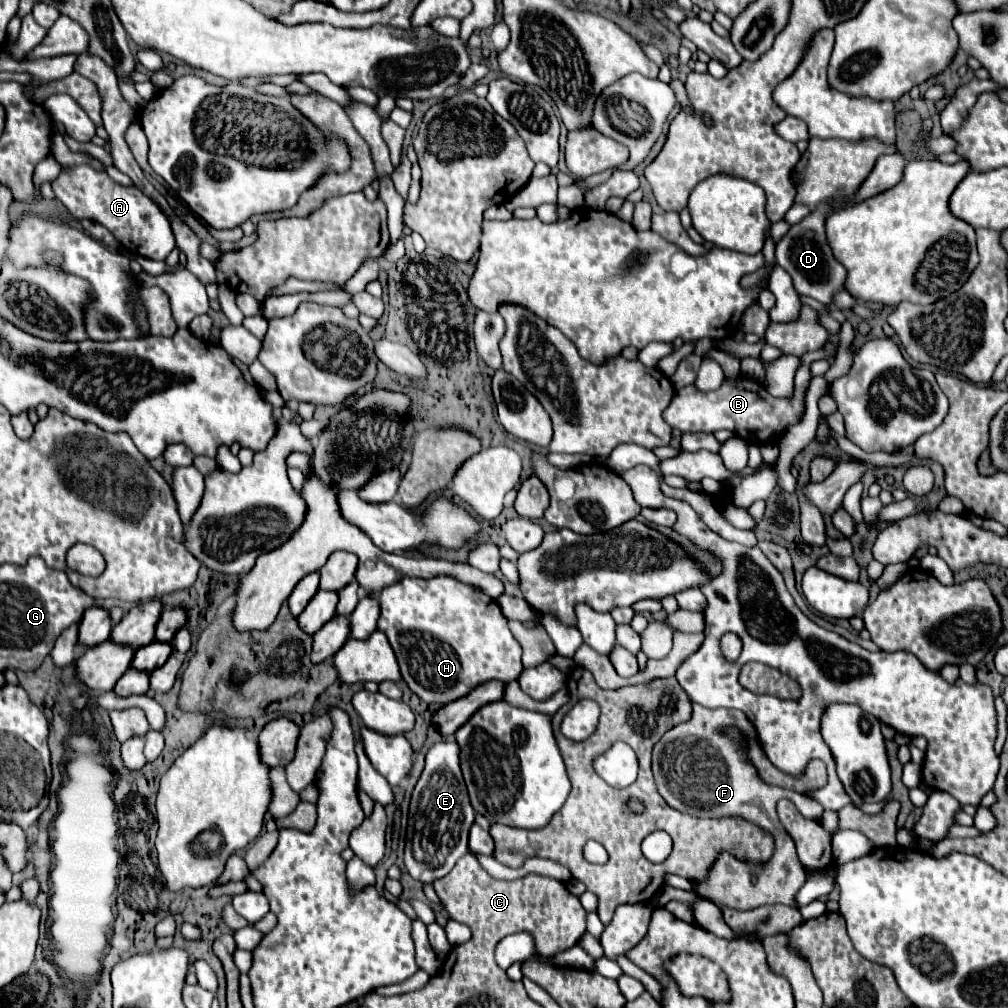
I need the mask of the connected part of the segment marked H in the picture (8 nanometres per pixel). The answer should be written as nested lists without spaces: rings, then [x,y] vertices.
[[[438,575],[432,579],[402,577],[398,583],[384,587],[378,599],[382,607],[378,629],[386,633],[396,653],[396,661],[400,665],[400,675],[404,683],[422,701],[444,707],[468,695],[474,687],[478,687],[484,681],[498,679],[510,683],[520,675],[520,643],[508,629],[508,619],[502,615],[498,603],[480,589],[466,585],[450,575]]]

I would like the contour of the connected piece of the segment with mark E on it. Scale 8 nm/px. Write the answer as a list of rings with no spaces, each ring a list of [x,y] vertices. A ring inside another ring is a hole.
[[[456,741],[436,743],[426,755],[426,767],[418,779],[408,815],[404,865],[412,879],[422,883],[434,883],[452,871],[456,861],[468,853],[468,829],[474,823],[474,809],[468,799],[468,791],[458,765]]]

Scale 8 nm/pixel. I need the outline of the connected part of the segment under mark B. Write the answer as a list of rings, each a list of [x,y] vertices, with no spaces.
[[[824,349],[810,351],[800,357],[803,363],[796,371],[792,399],[774,399],[772,395],[768,395],[764,385],[760,385],[752,379],[746,379],[746,377],[738,377],[736,381],[726,379],[720,389],[708,391],[708,393],[700,393],[694,385],[680,389],[676,393],[676,397],[672,399],[670,407],[666,409],[664,419],[680,431],[714,433],[718,429],[728,429],[734,435],[744,437],[746,441],[764,441],[764,437],[768,439],[770,435],[778,435],[778,433],[774,433],[774,429],[780,429],[780,433],[782,433],[788,425],[794,425],[802,419],[804,395],[806,395],[806,389],[810,383],[811,362],[818,361],[818,359],[828,359],[828,357],[830,355]]]

